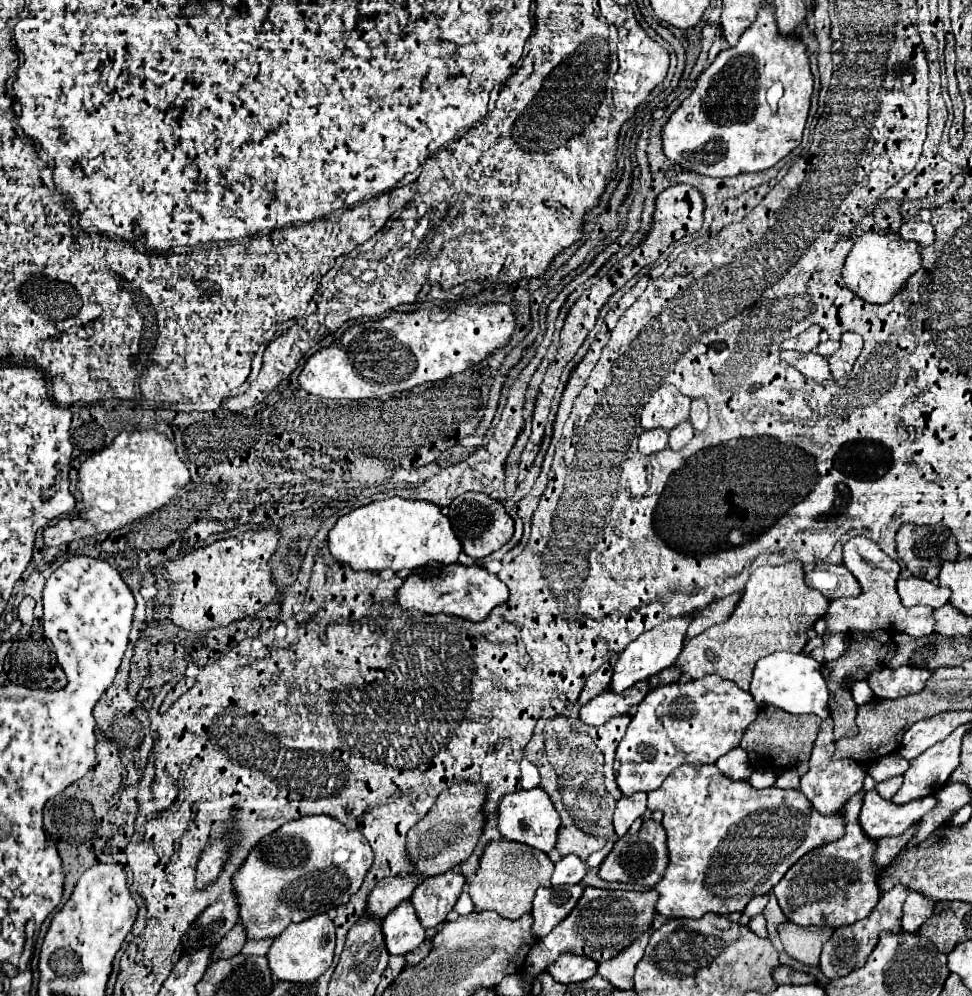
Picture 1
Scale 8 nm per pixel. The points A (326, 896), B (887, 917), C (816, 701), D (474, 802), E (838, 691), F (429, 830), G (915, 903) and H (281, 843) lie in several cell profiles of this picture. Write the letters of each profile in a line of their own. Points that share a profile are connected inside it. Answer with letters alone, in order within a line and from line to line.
A H
B
C
D F
E
G

